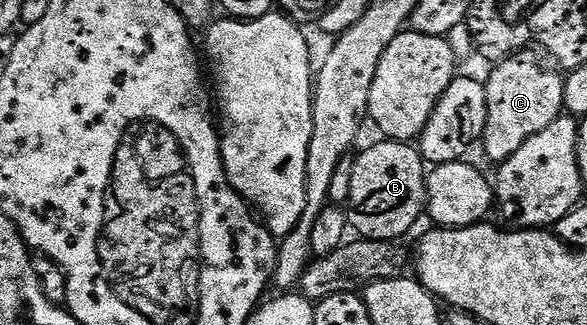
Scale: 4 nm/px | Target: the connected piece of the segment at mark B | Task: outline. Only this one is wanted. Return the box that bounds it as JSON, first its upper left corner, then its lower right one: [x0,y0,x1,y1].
[348,139,427,241]

